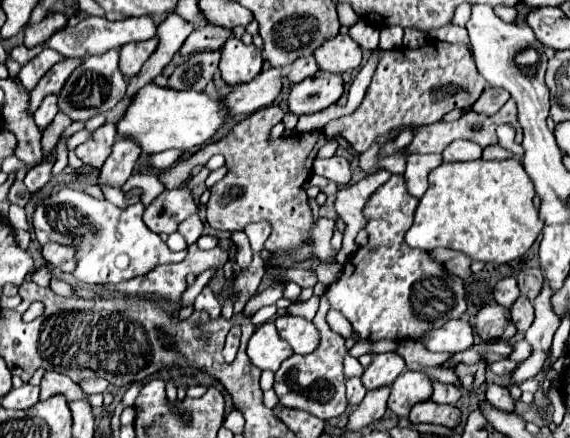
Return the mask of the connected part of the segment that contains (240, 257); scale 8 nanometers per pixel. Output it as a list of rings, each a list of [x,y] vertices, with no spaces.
[[[235,232],[235,234],[231,234],[231,240],[237,244],[237,254],[235,254],[233,262],[237,262],[241,268],[247,268],[249,262],[251,262],[249,238],[245,236],[245,232]]]

